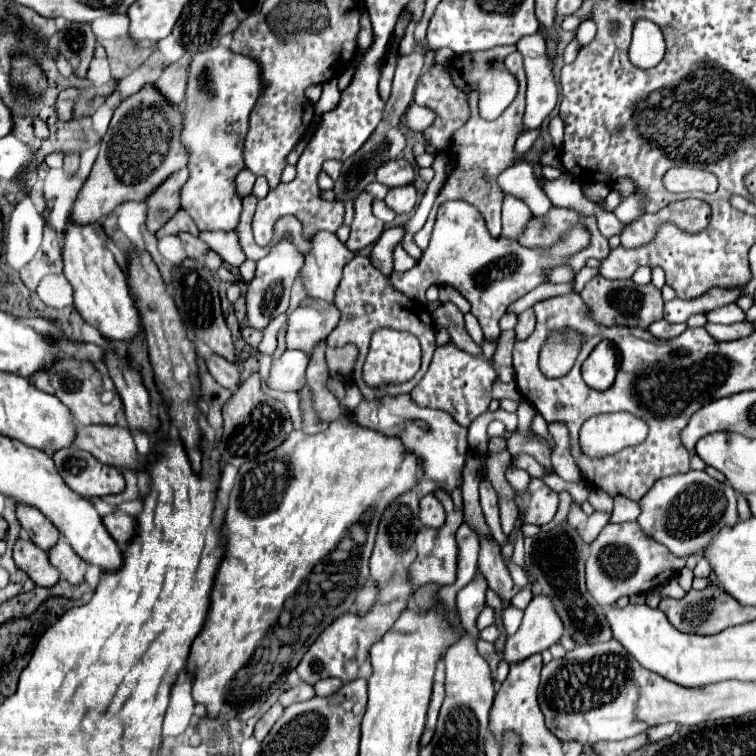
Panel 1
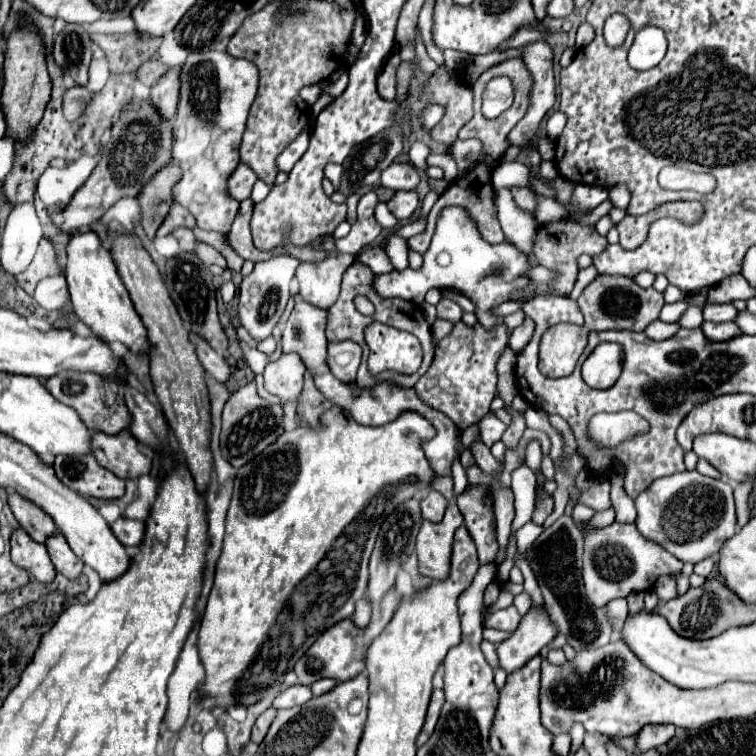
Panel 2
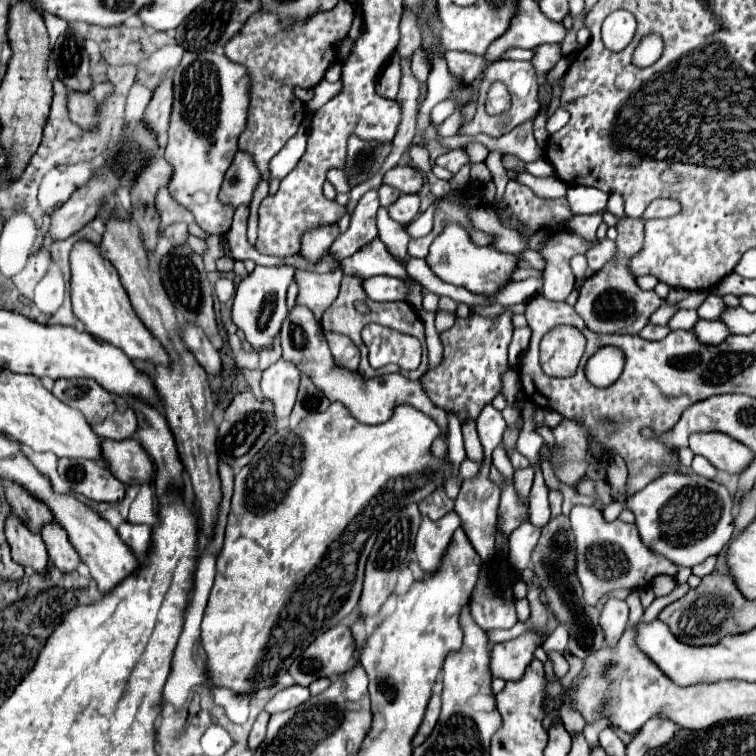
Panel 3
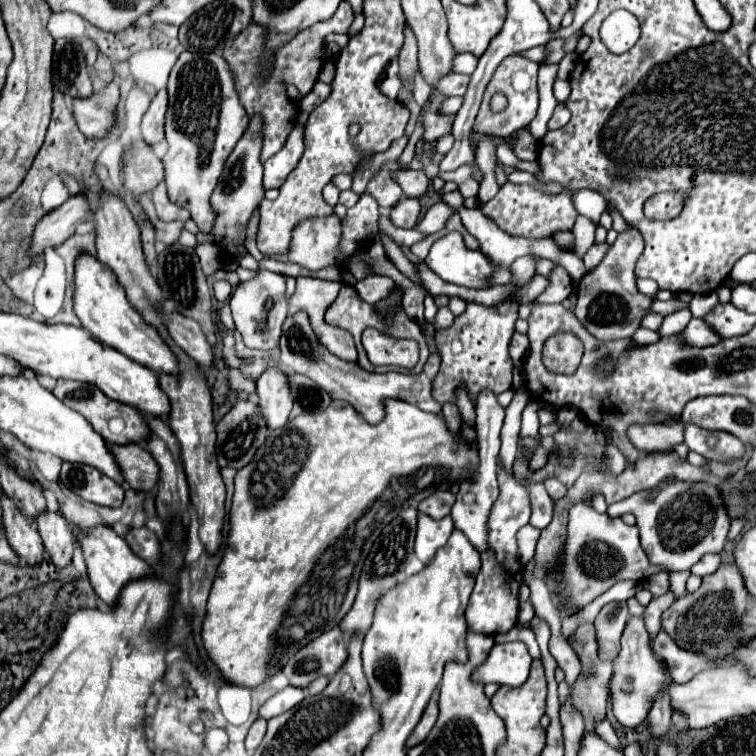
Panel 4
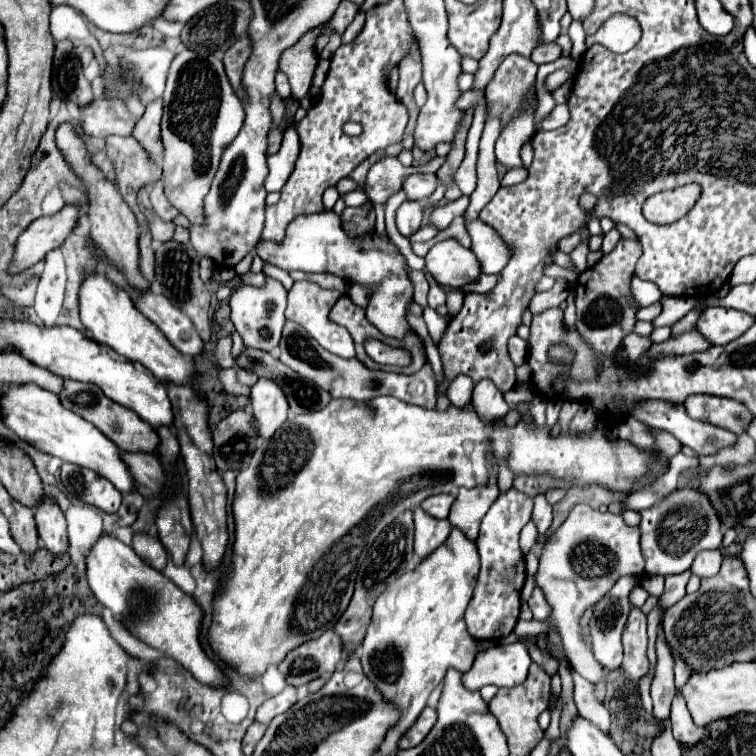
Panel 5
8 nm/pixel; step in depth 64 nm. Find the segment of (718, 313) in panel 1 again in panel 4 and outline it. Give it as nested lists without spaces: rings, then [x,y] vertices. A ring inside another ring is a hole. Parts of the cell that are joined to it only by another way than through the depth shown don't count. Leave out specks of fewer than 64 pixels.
[[[712,292],[712,294],[700,294],[700,296],[694,296],[694,298],[692,298],[692,302],[690,302],[690,312],[692,312],[694,318],[702,318],[702,316],[706,316],[716,304],[718,304],[716,292]]]

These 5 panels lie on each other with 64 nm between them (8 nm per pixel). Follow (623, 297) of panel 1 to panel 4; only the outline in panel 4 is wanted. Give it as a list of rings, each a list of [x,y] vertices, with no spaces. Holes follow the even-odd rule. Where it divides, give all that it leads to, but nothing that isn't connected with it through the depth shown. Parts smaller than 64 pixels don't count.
[[[636,228],[618,234],[616,242],[610,246],[604,260],[594,270],[584,274],[584,278],[578,284],[578,302],[574,314],[584,324],[584,328],[600,342],[622,340],[632,336],[640,328],[640,320],[646,316],[652,304],[652,298],[642,296],[636,288],[634,266],[642,250],[644,250],[644,242]]]

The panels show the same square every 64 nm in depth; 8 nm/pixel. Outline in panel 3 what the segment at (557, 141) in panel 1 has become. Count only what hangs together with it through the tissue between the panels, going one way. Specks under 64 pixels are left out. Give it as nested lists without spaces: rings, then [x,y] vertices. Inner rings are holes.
[[[556,108],[556,112],[548,118],[548,124],[546,124],[546,130],[550,132],[550,134],[554,134],[554,132],[558,132],[566,122],[568,122],[568,112],[564,110],[564,108]]]

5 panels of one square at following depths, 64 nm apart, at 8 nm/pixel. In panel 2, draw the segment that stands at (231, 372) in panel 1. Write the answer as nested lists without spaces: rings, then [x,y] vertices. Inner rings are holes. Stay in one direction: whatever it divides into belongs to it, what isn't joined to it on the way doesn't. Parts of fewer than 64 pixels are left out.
[[[198,336],[198,338],[200,338],[200,342],[196,342],[196,354],[198,354],[200,364],[218,382],[226,382],[230,376],[230,366],[226,364],[224,356],[220,352],[216,352],[212,346],[208,346],[202,336]]]

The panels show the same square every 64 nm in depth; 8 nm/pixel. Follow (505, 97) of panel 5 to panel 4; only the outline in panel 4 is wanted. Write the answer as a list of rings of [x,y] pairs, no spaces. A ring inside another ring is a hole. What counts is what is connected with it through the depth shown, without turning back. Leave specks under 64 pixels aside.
[[[508,56],[502,60],[502,64],[496,68],[486,92],[484,92],[484,100],[480,106],[480,112],[476,116],[476,132],[492,132],[496,136],[500,134],[512,134],[518,128],[524,128],[530,124],[530,120],[536,116],[536,108],[538,108],[538,90],[536,90],[536,74],[538,74],[538,64],[532,60],[526,60],[522,56]],[[496,92],[502,92],[508,98],[508,106],[502,112],[492,112],[490,108],[490,100]]]

